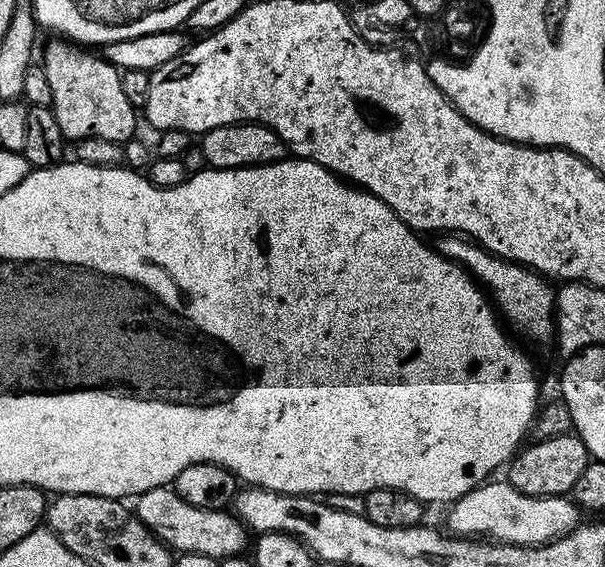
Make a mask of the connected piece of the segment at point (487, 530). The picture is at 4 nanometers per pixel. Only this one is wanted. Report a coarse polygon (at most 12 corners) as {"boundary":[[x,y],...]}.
{"boundary":[[482,482],[448,507],[474,540],[542,546],[582,521],[572,497]]}

